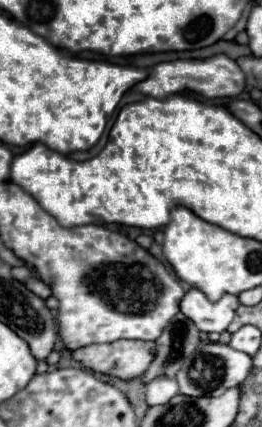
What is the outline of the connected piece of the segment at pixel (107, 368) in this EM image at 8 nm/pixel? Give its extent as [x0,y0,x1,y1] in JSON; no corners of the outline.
[73,339,153,379]

